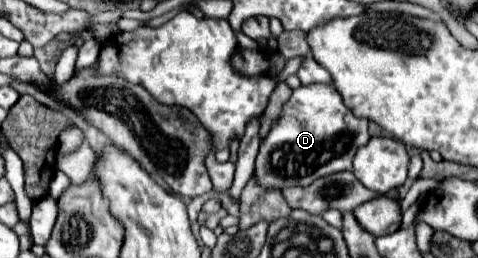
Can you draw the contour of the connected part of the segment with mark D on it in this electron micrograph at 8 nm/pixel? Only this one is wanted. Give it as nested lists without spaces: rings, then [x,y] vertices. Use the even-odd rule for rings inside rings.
[[[300,86],[282,106],[282,114],[272,122],[268,136],[262,140],[254,178],[264,190],[310,186],[326,174],[350,170],[358,146],[364,146],[368,140],[368,120],[356,118],[334,86]]]

